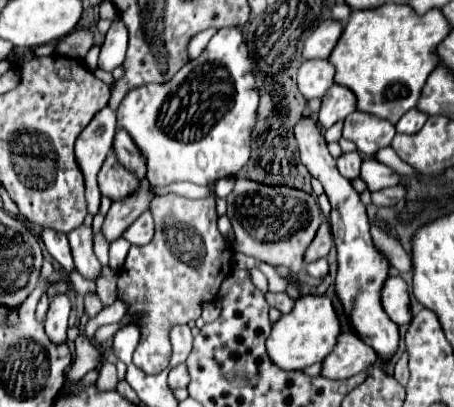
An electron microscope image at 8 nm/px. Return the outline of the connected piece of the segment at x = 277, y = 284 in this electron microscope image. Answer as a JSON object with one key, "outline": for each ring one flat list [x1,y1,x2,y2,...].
{"outline":[[257,263,257,269,265,273,265,277,267,277,267,281,269,281,269,291,273,291,273,293,277,293,277,291,285,291,287,281,281,279,269,263]]}

